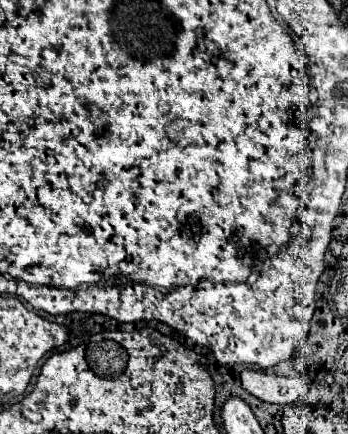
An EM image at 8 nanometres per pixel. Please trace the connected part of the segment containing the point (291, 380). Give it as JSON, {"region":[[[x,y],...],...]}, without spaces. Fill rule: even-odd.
{"region":[[[257,369],[241,371],[243,387],[261,401],[289,405],[309,391],[309,385],[301,377],[281,377]]]}

